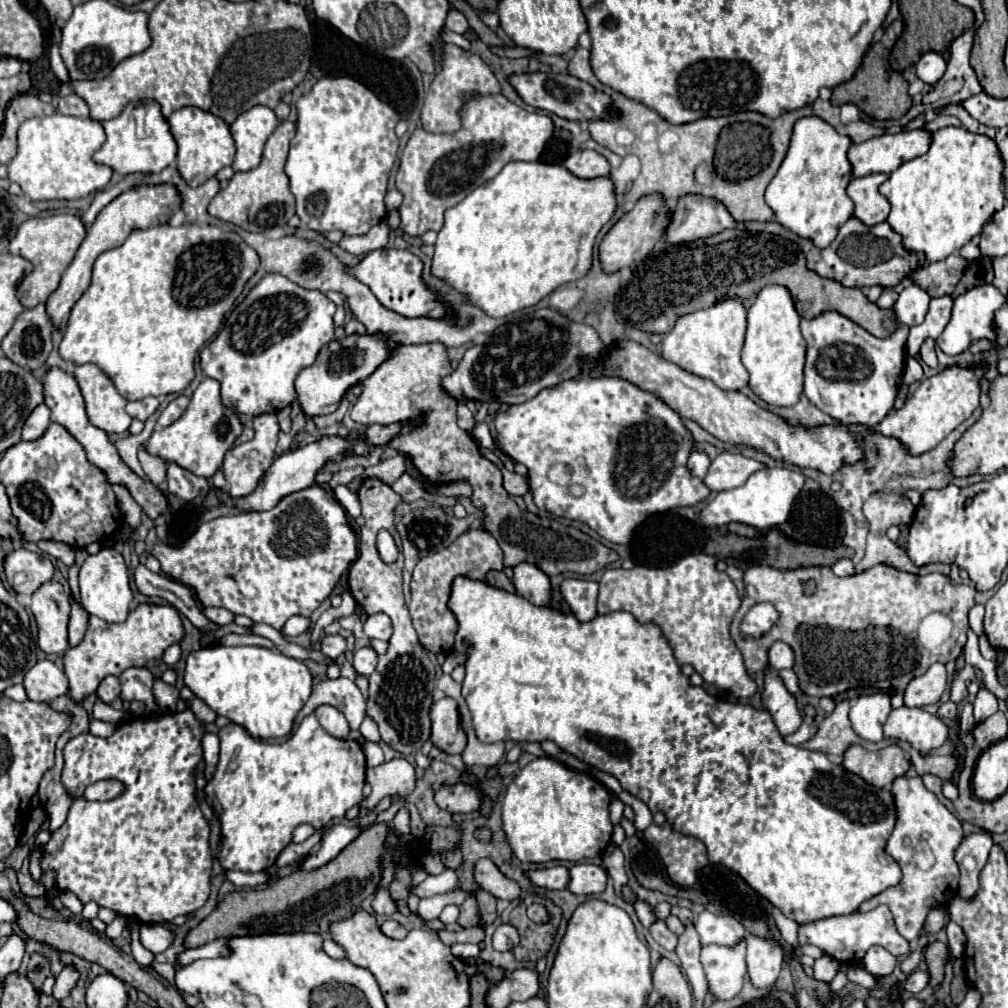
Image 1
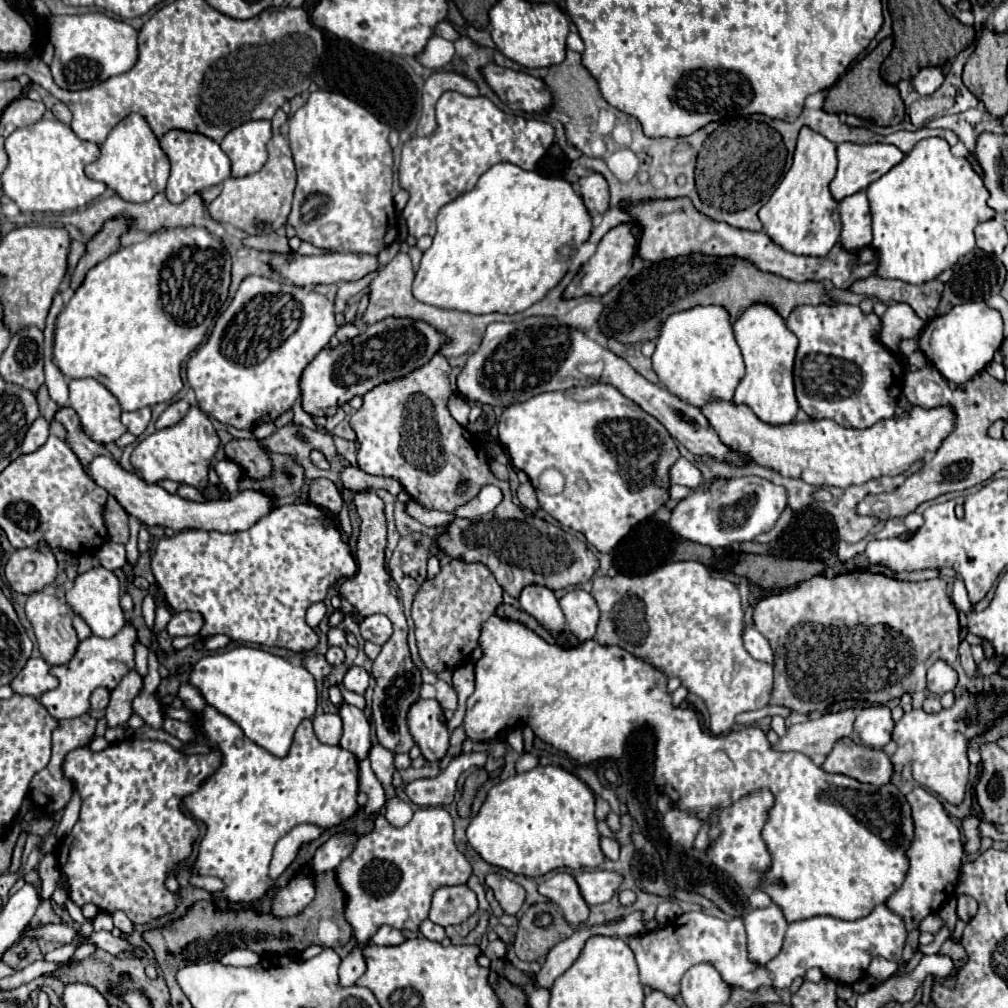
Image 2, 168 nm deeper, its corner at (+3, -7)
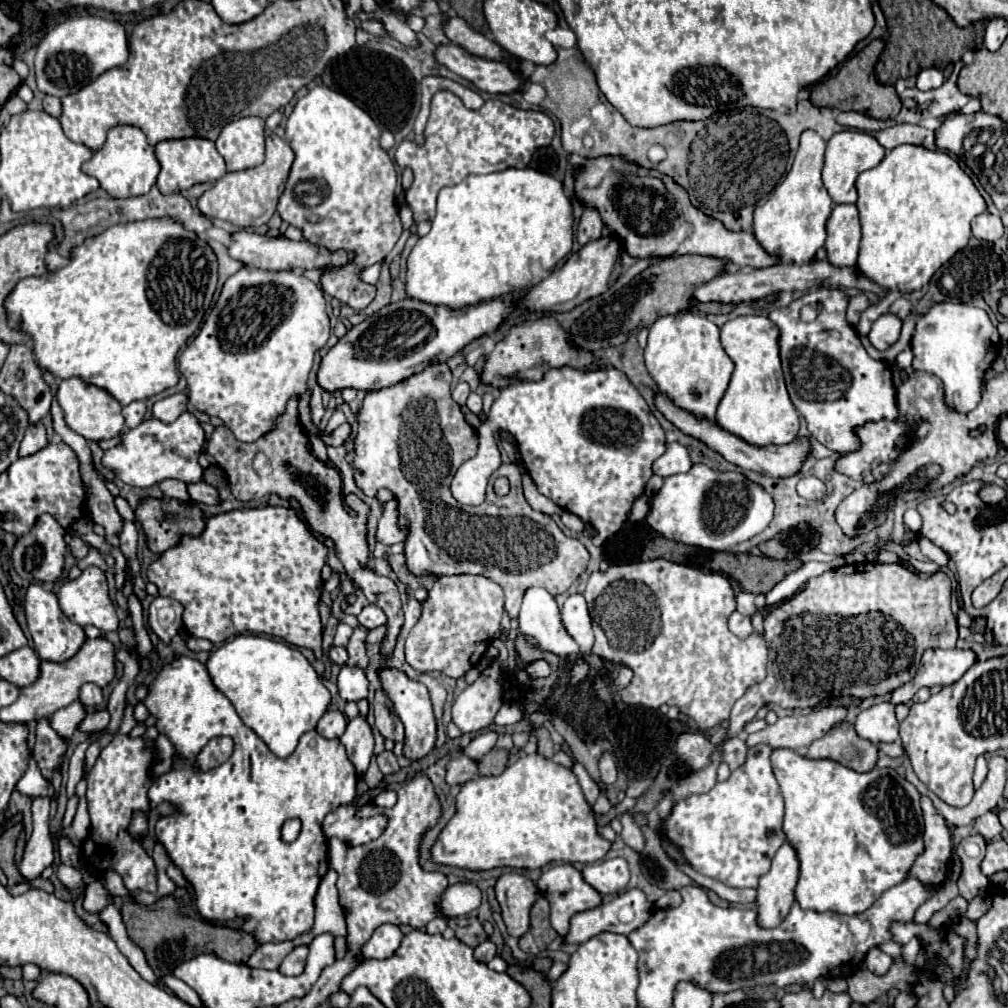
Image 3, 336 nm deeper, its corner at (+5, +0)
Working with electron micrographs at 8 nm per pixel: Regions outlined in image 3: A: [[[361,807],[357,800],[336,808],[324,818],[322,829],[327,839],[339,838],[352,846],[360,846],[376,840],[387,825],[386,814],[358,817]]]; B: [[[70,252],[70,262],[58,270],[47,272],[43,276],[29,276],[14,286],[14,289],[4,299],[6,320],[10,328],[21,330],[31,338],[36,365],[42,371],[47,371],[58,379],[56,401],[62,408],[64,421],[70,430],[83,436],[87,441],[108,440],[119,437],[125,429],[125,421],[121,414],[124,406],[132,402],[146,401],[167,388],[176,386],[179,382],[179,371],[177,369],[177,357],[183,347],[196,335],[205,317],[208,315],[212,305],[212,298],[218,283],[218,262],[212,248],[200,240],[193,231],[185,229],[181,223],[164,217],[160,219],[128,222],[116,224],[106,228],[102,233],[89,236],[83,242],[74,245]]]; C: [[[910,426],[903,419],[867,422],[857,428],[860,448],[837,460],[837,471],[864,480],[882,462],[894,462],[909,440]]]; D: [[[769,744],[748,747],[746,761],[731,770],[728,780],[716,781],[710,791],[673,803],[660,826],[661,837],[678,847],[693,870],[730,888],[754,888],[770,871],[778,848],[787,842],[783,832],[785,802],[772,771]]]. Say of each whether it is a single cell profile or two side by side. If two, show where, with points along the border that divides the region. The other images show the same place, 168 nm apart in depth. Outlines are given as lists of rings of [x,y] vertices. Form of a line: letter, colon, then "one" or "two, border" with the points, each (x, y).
A: one
B: two, border (58, 380), (60, 378), (77, 376), (86, 383), (105, 389), (122, 407)
C: one
D: one

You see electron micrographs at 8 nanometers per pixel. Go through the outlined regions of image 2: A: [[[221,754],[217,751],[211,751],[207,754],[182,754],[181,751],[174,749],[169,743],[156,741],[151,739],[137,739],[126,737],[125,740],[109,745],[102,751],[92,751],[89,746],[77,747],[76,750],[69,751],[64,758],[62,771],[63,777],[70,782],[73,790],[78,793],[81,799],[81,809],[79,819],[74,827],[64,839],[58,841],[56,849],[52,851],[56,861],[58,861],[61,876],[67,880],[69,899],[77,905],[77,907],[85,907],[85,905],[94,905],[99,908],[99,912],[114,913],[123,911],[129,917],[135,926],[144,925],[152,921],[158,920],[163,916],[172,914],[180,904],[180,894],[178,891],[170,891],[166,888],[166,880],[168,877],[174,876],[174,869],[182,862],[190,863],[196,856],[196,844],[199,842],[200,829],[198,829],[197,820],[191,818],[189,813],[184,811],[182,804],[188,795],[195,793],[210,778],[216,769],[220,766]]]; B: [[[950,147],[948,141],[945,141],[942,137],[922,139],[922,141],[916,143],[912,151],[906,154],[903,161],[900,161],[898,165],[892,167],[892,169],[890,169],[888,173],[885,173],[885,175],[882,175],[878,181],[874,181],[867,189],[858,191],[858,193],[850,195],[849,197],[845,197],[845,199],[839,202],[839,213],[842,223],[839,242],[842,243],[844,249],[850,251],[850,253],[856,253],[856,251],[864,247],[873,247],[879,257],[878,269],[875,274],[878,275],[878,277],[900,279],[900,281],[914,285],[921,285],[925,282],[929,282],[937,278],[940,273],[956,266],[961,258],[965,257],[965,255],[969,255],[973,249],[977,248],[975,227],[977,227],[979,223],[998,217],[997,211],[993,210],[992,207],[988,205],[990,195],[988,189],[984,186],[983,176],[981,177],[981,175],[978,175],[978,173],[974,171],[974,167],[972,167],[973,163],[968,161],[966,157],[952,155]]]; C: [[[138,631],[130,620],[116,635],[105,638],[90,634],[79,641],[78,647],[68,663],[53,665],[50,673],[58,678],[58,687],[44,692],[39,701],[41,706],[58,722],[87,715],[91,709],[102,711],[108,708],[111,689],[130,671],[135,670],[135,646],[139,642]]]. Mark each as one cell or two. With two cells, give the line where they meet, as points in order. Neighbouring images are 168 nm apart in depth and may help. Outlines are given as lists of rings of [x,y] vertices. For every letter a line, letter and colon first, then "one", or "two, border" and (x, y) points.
A: one
B: two, border (865, 190), (868, 209), (871, 213), (871, 245)
C: two, border (110, 690), (103, 686), (98, 686), (89, 697), (91, 708)

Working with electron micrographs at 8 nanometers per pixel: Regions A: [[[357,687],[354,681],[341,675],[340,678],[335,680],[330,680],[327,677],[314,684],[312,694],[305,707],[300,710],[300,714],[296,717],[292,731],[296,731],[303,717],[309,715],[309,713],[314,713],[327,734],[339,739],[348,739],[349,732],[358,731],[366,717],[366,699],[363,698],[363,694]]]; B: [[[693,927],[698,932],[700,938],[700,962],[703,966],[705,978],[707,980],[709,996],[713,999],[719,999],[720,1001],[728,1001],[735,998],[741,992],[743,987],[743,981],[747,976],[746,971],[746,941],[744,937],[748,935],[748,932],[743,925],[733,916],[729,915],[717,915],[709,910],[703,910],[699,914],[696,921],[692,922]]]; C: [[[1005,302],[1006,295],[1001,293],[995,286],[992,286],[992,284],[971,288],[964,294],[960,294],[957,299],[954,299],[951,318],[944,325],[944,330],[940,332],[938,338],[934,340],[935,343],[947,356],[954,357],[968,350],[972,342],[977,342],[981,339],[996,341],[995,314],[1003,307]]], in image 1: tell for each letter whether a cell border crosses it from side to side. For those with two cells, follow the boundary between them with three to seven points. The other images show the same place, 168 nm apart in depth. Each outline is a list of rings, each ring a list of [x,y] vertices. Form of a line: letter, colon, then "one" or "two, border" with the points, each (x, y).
A: two, border (314, 712), (319, 705), (331, 705), (344, 716), (350, 730)
B: two, border (743, 939), (733, 946), (709, 943), (702, 947)
C: one

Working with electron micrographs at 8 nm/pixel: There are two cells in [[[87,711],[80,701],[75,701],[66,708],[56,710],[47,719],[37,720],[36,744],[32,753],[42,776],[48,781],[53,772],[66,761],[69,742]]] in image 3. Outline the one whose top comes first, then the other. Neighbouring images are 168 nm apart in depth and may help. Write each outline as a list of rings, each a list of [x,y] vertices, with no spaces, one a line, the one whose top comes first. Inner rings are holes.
[[[75,701],[66,708],[56,710],[47,719],[51,728],[56,730],[64,740],[70,742],[78,723],[86,716],[87,711],[80,701]]]
[[[41,718],[37,722],[33,758],[38,762],[42,776],[49,781],[53,772],[60,768],[63,761],[66,761],[65,755],[69,748],[69,741],[64,740],[56,730],[51,728],[48,719]]]

